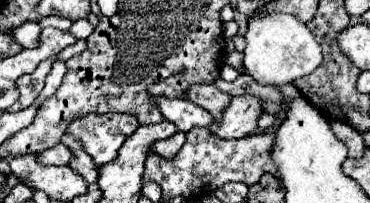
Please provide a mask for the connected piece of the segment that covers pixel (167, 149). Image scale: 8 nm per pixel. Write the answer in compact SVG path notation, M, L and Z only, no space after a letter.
M176 131L172 137L168 137L168 139L160 139L160 141L154 141L152 143L152 151L154 153L160 153L160 155L168 155L170 157L170 153L172 155L176 155L178 153L178 149L184 145L184 133L182 131Z

